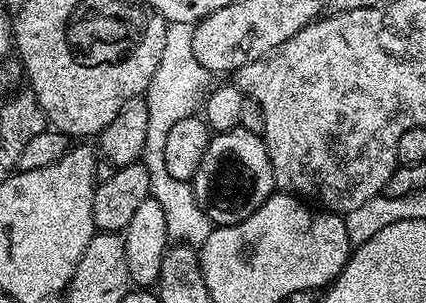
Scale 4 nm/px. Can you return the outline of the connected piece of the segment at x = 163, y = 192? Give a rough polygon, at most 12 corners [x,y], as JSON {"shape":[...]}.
{"shape":[[170,22],[163,60],[144,92],[149,193],[174,243],[199,248],[215,223],[192,182],[163,161],[171,127],[202,109],[211,75]]}

